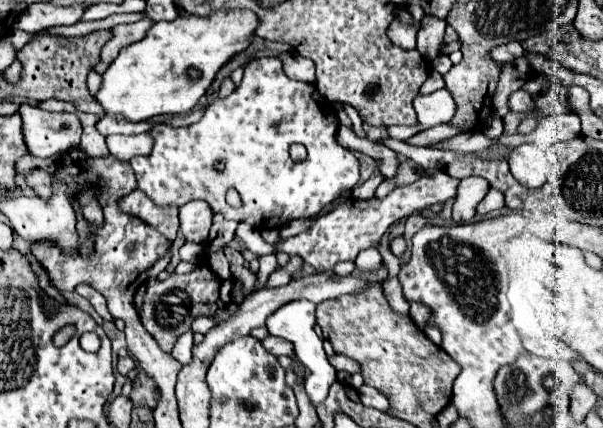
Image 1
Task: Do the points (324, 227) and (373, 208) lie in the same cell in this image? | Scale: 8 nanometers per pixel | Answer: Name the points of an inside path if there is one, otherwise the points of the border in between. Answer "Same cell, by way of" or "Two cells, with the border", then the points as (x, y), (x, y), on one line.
Same cell, by way of (354, 220)

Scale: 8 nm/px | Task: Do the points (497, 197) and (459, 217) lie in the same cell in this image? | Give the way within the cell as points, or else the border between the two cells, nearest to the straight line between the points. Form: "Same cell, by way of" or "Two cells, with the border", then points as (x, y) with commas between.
Two cells, with the border (477, 213), (477, 206), (480, 204), (480, 201), (482, 201), (482, 199), (486, 196), (486, 193), (488, 192), (488, 189), (490, 189), (491, 186)

